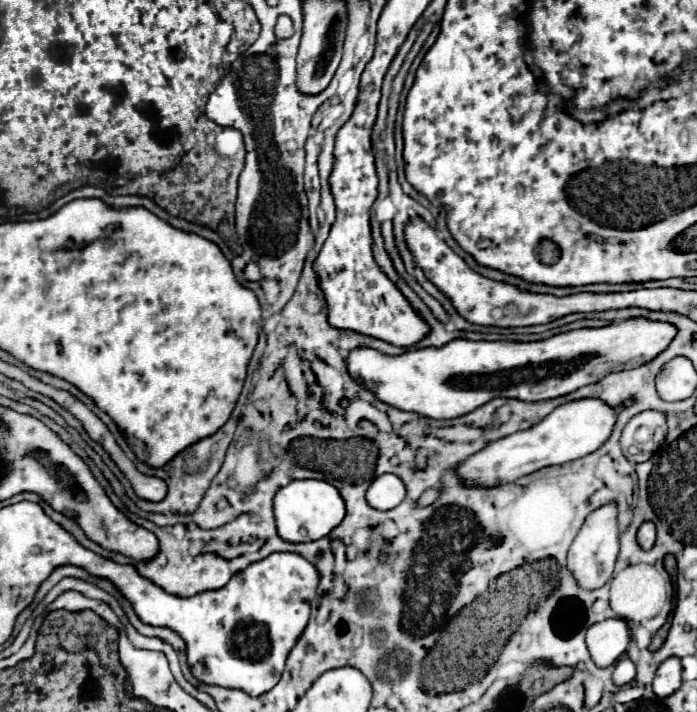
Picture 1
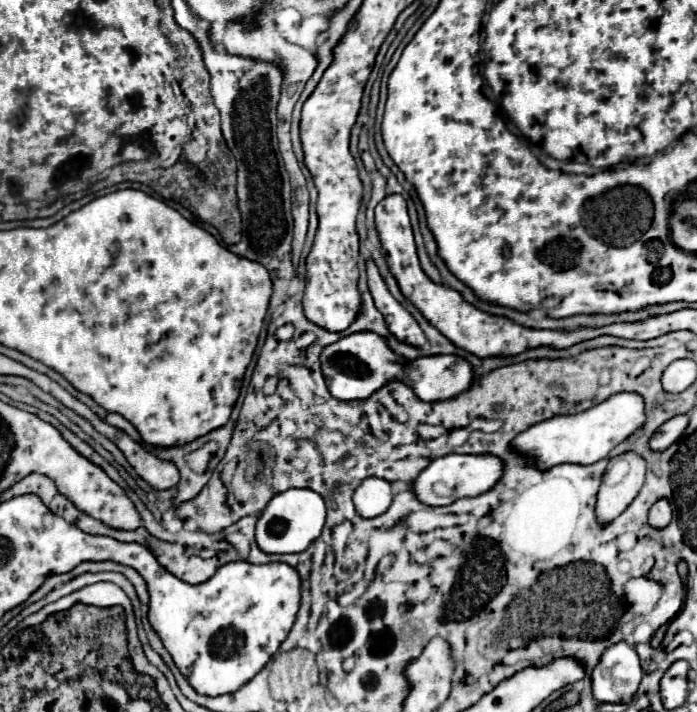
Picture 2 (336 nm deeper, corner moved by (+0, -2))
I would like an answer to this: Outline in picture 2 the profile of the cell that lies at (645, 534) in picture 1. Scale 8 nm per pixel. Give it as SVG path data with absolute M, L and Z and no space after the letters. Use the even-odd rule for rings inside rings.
M659 500L649 510L649 524L653 528L665 528L671 522L671 506L667 500Z

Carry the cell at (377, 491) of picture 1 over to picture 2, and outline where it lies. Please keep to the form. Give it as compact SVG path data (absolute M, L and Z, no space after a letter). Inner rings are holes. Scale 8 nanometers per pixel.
M365 478L353 494L355 510L363 518L375 518L387 512L391 502L393 502L391 484L383 478Z

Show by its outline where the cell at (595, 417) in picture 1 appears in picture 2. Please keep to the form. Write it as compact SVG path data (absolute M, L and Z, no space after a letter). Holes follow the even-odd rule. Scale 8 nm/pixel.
M447 454L431 460L413 484L417 498L427 506L447 506L459 498L481 496L495 488L503 476L503 460L495 454Z

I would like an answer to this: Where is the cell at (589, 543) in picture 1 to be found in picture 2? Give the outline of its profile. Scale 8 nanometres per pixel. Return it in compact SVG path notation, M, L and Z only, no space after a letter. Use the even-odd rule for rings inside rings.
M625 452L609 460L597 494L595 516L599 526L611 524L639 494L645 480L645 460Z

